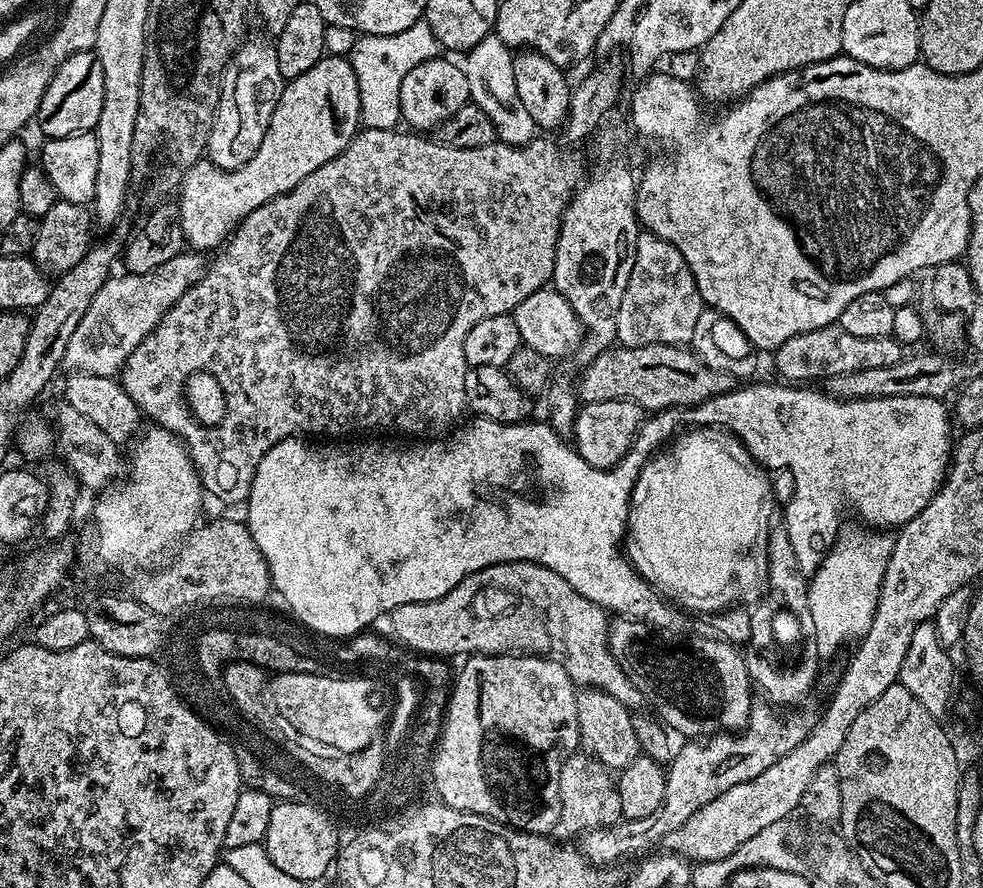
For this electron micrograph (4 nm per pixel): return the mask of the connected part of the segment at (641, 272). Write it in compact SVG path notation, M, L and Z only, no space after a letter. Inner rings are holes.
M644 230L637 235L632 269L626 282L626 294L622 294L622 306L618 306L616 319L616 340L623 347L654 346L655 344L691 345L694 338L694 326L698 326L700 313L706 305L694 282L694 274L682 258L682 254L670 242L658 238L654 233Z

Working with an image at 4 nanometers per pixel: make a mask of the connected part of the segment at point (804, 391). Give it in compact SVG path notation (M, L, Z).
M788 382L775 383L748 384L745 388L734 386L726 394L718 394L706 402L695 404L692 408L663 408L661 412L651 413L641 424L630 450L612 468L591 468L576 453L575 447L569 446L569 443L562 439L552 429L551 424L547 422L541 422L541 424L532 424L533 422L503 424L497 420L472 418L472 421L465 428L457 427L451 433L453 436L445 444L420 444L417 448L395 448L394 445L383 444L380 440L364 441L364 438L357 439L355 442L332 443L309 442L300 436L288 436L270 450L266 450L262 462L258 462L258 470L254 474L254 482L250 486L250 494L246 501L246 509L248 508L246 523L254 542L258 546L258 550L262 550L262 554L266 558L268 569L272 575L272 587L279 593L287 611L289 608L306 627L313 628L314 631L321 632L324 636L354 637L359 633L363 633L369 627L367 624L374 623L383 612L384 615L390 614L400 604L437 600L442 598L442 594L454 590L454 586L458 586L458 582L462 582L470 574L474 574L483 568L489 568L491 564L510 563L512 561L532 561L544 567L549 567L550 570L560 574L578 594L582 594L590 602L596 603L608 614L615 614L620 618L643 620L645 624L659 630L661 633L672 634L668 632L672 632L676 628L677 609L665 597L661 596L651 584L637 576L635 568L622 555L621 544L626 536L628 503L632 501L632 491L634 490L634 482L638 482L638 474L644 469L646 462L661 451L662 446L667 445L681 430L723 428L724 431L732 433L741 445L745 444L748 447L749 453L747 452L747 455L755 463L768 470L785 468L792 475L793 496L792 501L788 504L786 527L790 538L790 546L794 546L794 555L798 557L799 573L805 578L811 578L818 570L820 563L824 561L824 555L832 547L833 539L838 532L836 516L842 515L847 508L853 508L864 519L861 521L873 529L884 530L889 528L896 530L906 522L910 522L910 518L917 516L928 505L932 495L944 483L954 447L952 436L952 426L954 427L954 424L950 419L949 405L944 400L935 400L934 398L838 400L835 396L829 396L827 391L820 389L819 392L816 389L819 387L816 386L793 386Z

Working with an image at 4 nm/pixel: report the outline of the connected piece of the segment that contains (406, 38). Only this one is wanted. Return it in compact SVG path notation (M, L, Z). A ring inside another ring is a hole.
M423 18L410 26L410 30L402 30L402 34L361 35L350 50L352 69L358 78L361 125L374 130L396 128L401 123L400 95L406 74L410 74L410 70L422 62L437 59L441 52L442 47L434 30Z

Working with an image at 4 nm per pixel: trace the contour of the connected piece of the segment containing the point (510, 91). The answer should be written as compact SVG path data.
M494 32L478 42L462 60L466 74L466 82L470 86L471 103L482 106L496 127L499 143L523 146L537 139L538 129L534 118L530 118L530 110L522 106L522 98L518 98L518 86L514 86L513 49L507 48Z

